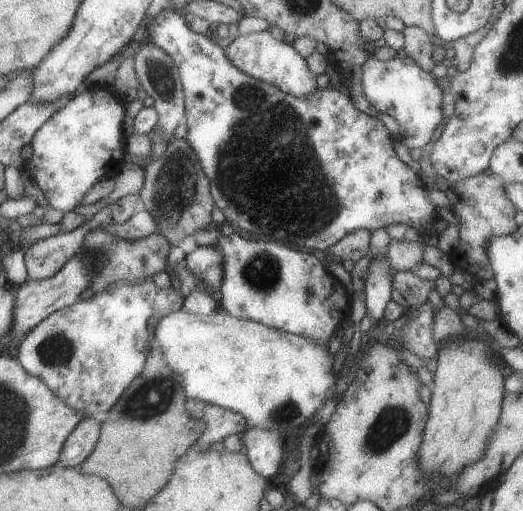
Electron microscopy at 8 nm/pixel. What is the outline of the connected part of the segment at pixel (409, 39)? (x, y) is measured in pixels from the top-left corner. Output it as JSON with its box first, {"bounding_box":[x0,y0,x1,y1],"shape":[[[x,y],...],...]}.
{"bounding_box":[402,26,436,72],"shape":[[[406,26],[402,31],[404,33],[404,51],[407,56],[411,56],[413,61],[426,72],[430,72],[436,65],[433,60],[433,51],[435,43],[423,31],[421,27]]]}

